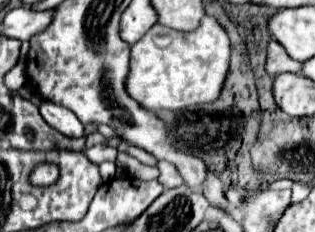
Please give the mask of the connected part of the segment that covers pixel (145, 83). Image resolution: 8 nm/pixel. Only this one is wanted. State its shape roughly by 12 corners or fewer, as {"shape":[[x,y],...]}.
{"shape":[[155,24],[131,46],[125,90],[151,112],[213,102],[229,36]]}

